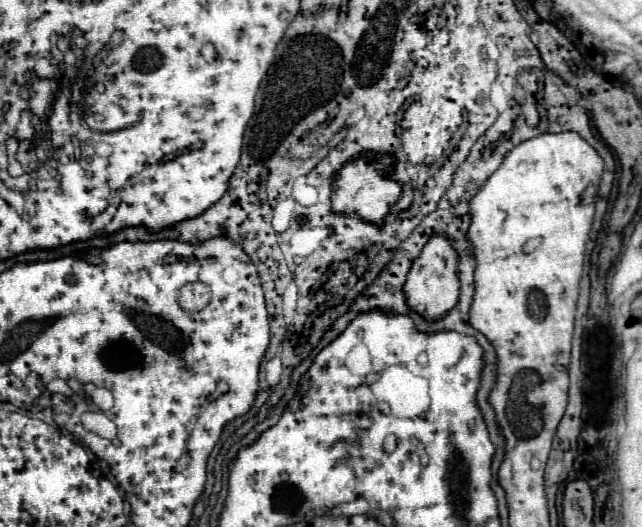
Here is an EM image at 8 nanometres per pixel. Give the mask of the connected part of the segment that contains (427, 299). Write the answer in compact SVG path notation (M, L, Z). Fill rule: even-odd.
M432 237L432 241L428 241L422 249L420 257L412 263L404 291L408 297L408 305L414 311L422 313L424 319L440 319L444 317L444 313L448 313L448 309L452 309L452 305L456 305L456 297L460 295L460 283L456 281L456 265L456 251L452 249L452 245L448 245L448 241L444 241L444 237Z

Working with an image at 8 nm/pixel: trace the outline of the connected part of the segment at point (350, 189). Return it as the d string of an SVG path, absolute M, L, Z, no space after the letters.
M376 155L376 157L356 157L348 165L344 165L338 177L334 179L336 193L332 195L332 209L338 213L358 213L364 221L382 225L388 207L394 205L402 193L396 181L386 179L386 173L390 171L392 163L394 163L392 157Z

